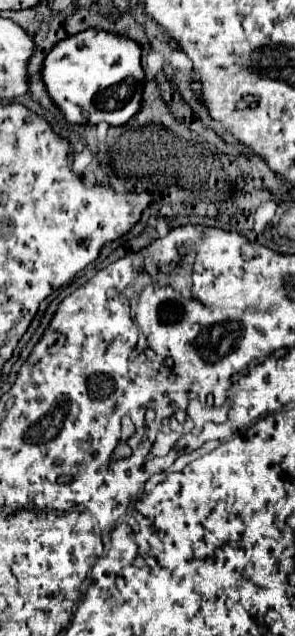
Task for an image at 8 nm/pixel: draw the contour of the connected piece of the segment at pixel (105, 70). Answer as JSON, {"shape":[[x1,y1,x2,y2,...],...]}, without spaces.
{"shape":[[81,31,77,35,71,35,69,39,63,39,47,53,41,69,41,81,45,83,47,95,51,97,55,107,61,109,67,123,99,125,101,121,105,121,109,125,125,125,141,105,141,47,131,39,121,39,121,35,113,35,109,31]]}

